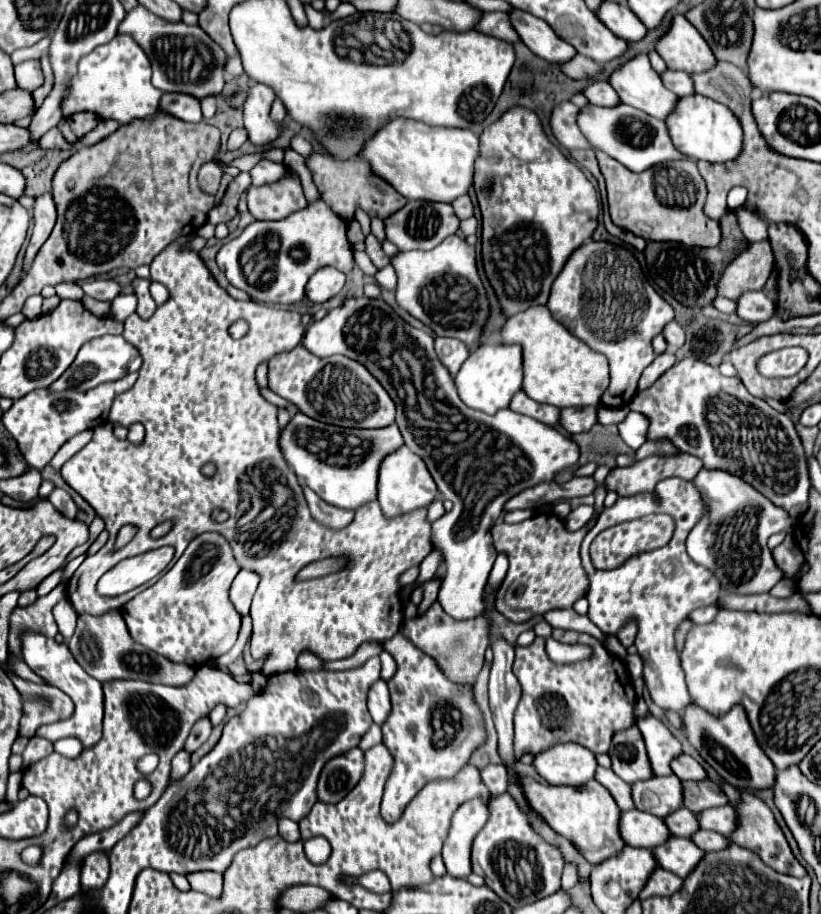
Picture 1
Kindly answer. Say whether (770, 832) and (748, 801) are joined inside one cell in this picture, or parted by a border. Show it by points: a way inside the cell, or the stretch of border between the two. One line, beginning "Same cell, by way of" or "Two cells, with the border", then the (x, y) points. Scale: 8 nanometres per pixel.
Same cell, by way of (754, 817)

